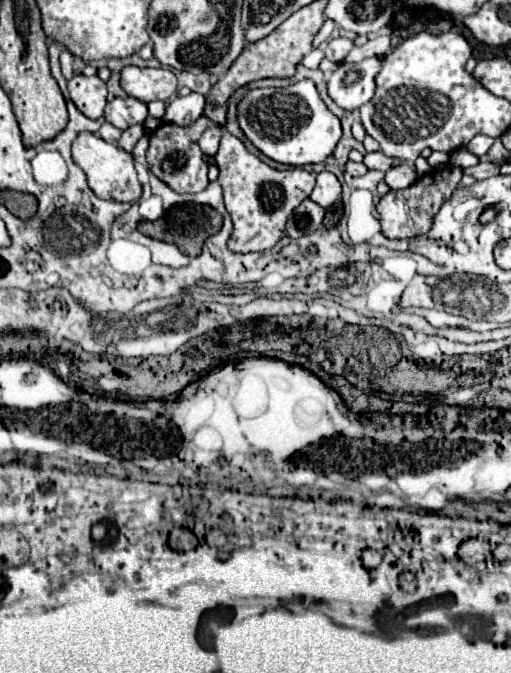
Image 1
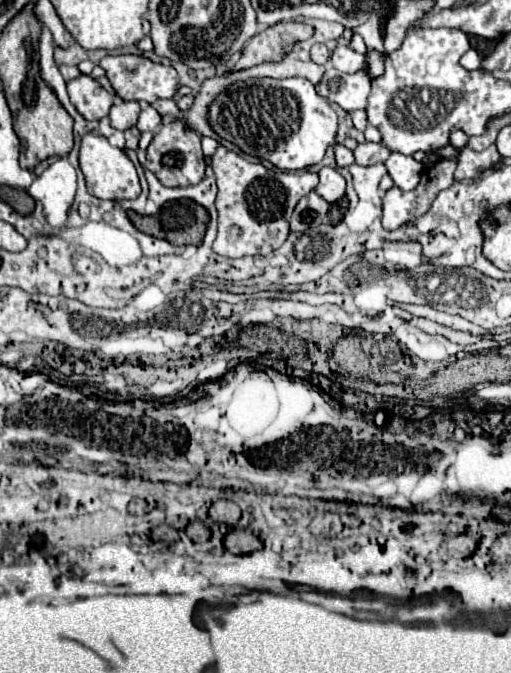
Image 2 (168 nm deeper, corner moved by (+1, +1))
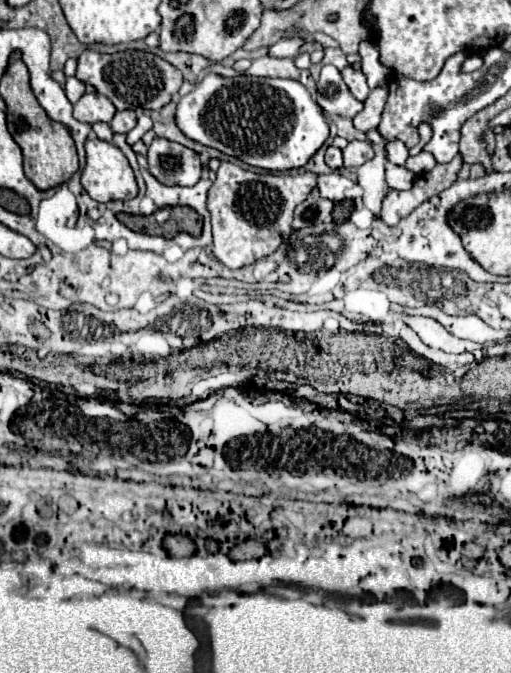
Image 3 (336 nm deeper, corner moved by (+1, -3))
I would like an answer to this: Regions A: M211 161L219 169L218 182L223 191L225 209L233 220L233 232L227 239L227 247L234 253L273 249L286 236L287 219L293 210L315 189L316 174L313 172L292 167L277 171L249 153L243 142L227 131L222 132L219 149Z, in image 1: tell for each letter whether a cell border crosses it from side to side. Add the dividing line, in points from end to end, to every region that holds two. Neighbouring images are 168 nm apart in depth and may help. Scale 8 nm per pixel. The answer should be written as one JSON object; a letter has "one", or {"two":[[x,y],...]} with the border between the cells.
{"A":"one"}

